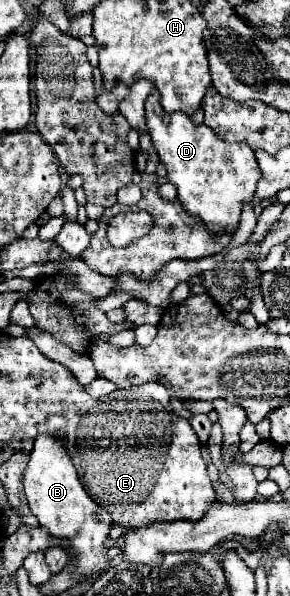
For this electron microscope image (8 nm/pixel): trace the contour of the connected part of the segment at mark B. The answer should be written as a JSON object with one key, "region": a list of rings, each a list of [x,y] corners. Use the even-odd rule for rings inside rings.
{"region":[[[37,436],[29,456],[31,458],[27,464],[23,484],[31,512],[37,516],[39,524],[47,528],[47,532],[51,532],[51,536],[67,540],[67,546],[75,552],[77,560],[77,566],[73,570],[75,578],[83,580],[91,578],[97,572],[103,572],[109,566],[105,542],[109,540],[111,528],[115,526],[113,518],[85,492],[61,440],[51,436]]]}

